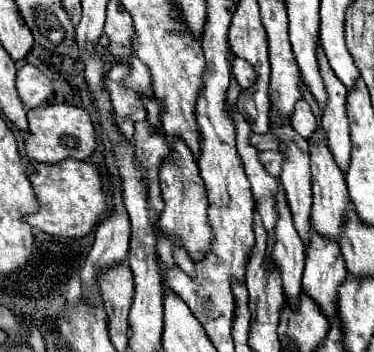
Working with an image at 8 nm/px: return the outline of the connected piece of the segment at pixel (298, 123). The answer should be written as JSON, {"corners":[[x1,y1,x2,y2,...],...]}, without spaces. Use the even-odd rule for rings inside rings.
{"corners":[[297,100,297,104,295,104,295,112,291,116,291,126,303,138,309,138,313,134,313,130,317,128,315,116,313,116,311,108,303,100]]}

